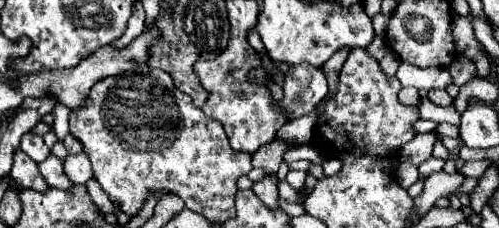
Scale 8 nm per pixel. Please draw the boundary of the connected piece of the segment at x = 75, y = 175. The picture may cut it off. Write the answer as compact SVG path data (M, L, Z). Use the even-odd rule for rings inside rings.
M79 153L79 155L67 155L65 163L63 163L63 171L65 175L69 175L69 179L75 183L75 185L83 185L85 181L89 181L93 177L93 171L91 171L91 163L87 159L85 153Z

